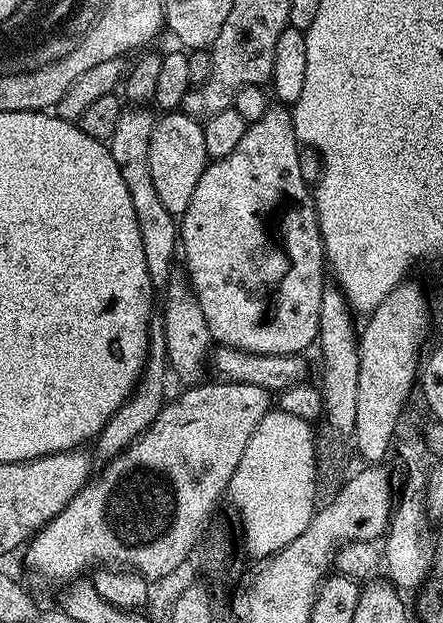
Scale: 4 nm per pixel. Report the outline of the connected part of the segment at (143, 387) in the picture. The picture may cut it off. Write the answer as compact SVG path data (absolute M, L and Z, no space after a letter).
M156 320L148 327L148 357L144 361L142 377L137 382L132 395L124 401L122 408L104 426L104 431L95 439L94 458L97 463L107 464L114 461L128 446L138 441L151 428L158 412L166 404L164 381L170 378L170 363L166 350L166 332L163 321Z

